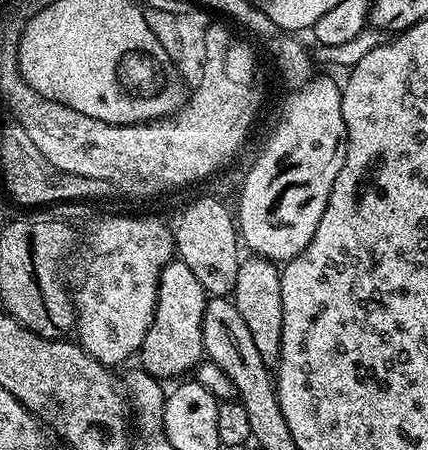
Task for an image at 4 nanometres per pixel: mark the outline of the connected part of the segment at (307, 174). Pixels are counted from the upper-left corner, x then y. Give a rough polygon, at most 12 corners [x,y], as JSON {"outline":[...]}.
{"outline":[[341,87],[293,89],[244,178],[238,237],[283,264],[346,160]]}

